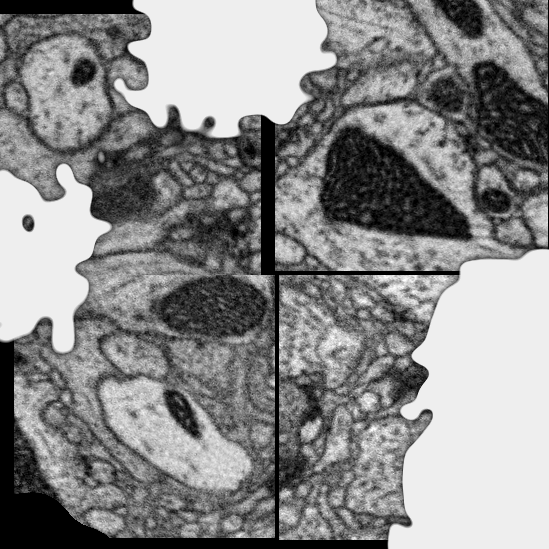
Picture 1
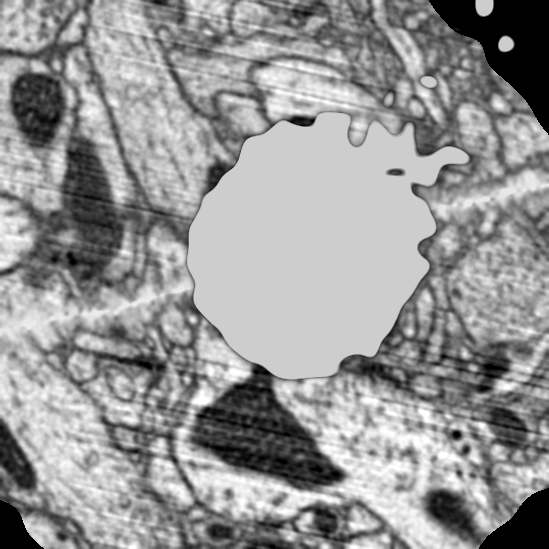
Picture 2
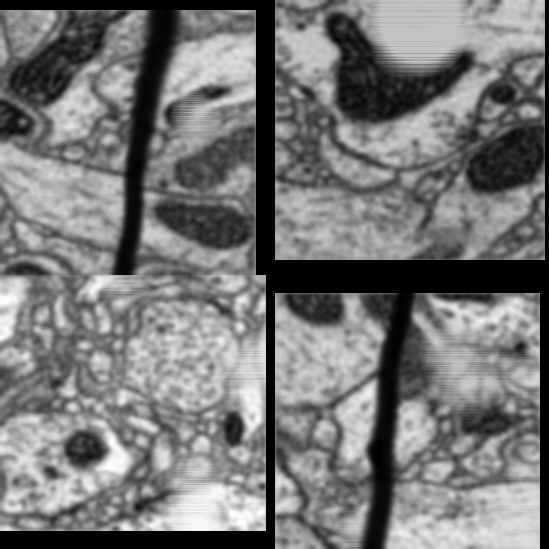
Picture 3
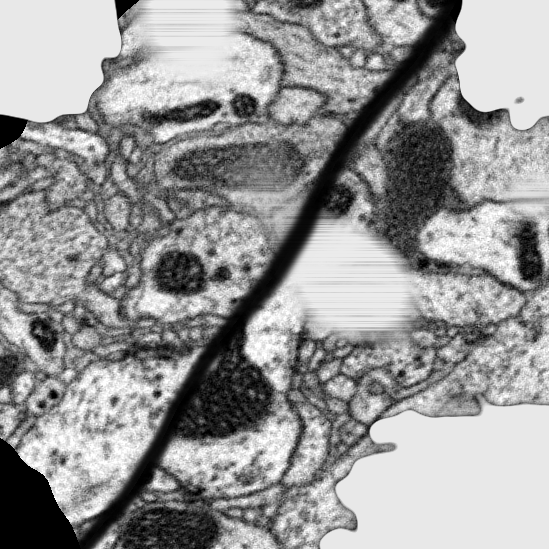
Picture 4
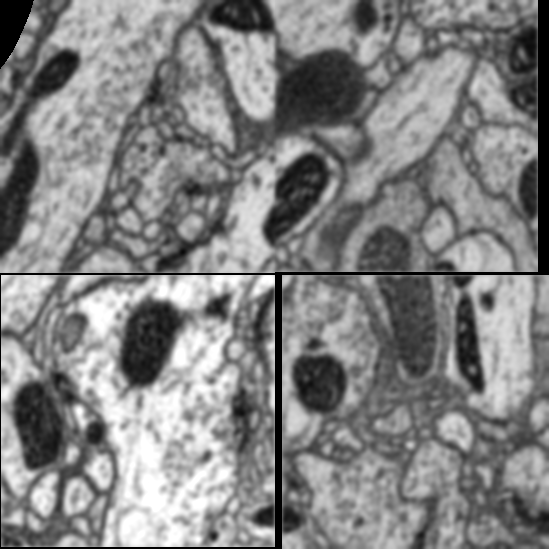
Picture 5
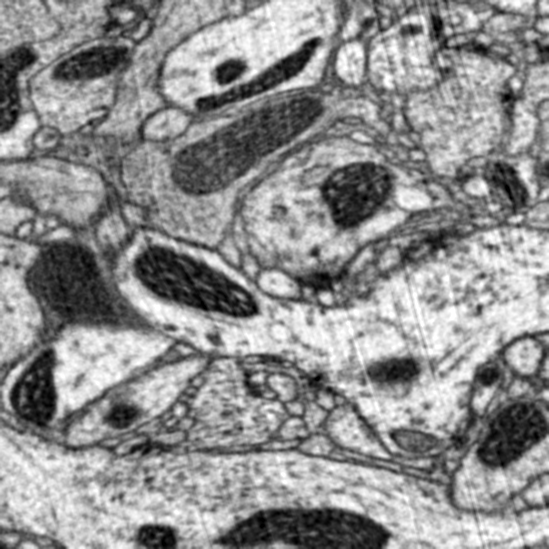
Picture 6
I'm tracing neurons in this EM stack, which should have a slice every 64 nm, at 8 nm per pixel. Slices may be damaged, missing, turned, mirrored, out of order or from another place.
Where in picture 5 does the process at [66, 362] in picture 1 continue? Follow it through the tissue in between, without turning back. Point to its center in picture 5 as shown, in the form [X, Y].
[447, 181]

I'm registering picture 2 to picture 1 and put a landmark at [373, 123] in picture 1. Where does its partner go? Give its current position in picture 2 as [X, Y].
[190, 461]

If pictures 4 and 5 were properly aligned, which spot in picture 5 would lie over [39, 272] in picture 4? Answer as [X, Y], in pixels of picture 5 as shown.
[351, 511]

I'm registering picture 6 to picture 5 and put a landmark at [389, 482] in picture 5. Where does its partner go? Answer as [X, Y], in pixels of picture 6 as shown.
[422, 94]

